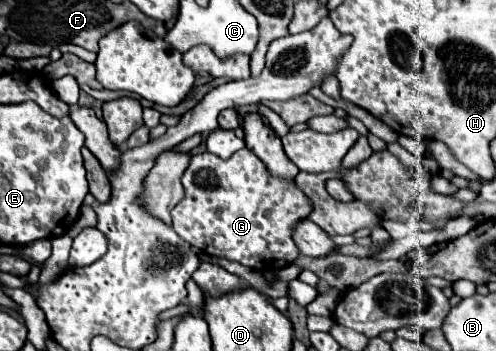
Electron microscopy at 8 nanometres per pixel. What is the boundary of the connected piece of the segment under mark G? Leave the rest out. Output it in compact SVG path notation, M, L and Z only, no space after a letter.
M241 149L229 159L221 159L209 151L193 155L185 175L181 177L181 183L185 189L185 197L171 211L173 229L193 247L211 257L225 257L261 273L279 271L279 267L287 267L297 257L301 257L301 251L293 241L293 229L299 221L309 217L309 213L313 211L313 203L297 187L295 181L271 175L265 163L249 149Z

